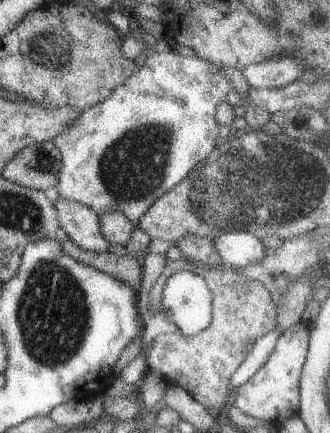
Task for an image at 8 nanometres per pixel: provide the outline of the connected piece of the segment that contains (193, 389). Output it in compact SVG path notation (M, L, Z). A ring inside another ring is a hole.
M181 257L180 260L167 260L161 274L159 274L159 278L151 285L147 293L149 315L156 316L162 310L162 288L166 281L177 271L191 271L201 275L201 278L203 278L212 301L210 324L204 330L193 335L180 334L179 330L171 334L158 334L145 346L141 358L145 360L148 372L158 374L165 384L168 383L183 388L195 402L199 402L205 410L209 410L217 416L225 404L230 403L233 390L229 386L229 380L231 375L245 360L247 353L250 351L247 348L251 349L253 342L257 338L267 334L275 327L276 301L259 282L247 280L236 269L225 268L222 265L205 267L203 264L184 260Z

